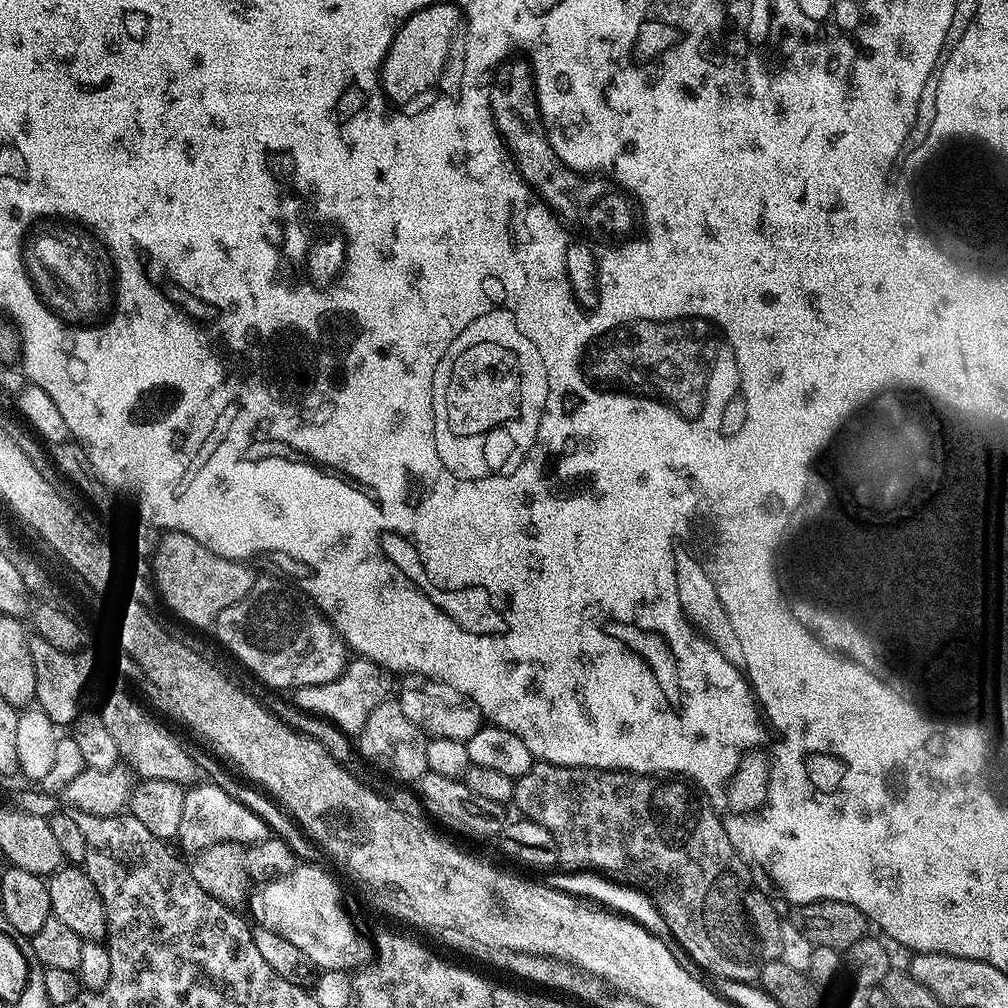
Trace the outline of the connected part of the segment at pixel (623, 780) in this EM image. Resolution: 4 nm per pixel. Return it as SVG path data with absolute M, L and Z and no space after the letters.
M533 763L531 770L516 780L516 795L514 804L521 808L527 819L538 822L554 838L560 855L559 863L572 870L591 870L607 874L615 883L623 884L629 888L637 888L645 896L652 899L656 909L662 914L666 926L670 926L670 934L694 958L697 969L705 968L713 972L717 978L725 980L741 980L752 982L759 977L760 968L766 966L771 960L780 959L780 925L782 917L776 913L774 905L768 901L768 896L760 888L752 885L753 869L738 854L738 850L730 842L720 816L713 810L712 805L691 783L680 778L657 778L652 774L639 772L625 772L614 768L567 768L561 764Z

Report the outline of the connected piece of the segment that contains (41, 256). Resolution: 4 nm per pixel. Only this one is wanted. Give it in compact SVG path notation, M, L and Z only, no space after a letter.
M43 208L34 214L26 212L23 238L16 243L16 256L20 259L20 272L24 272L24 280L40 308L62 324L62 328L90 328L90 322L96 322L98 330L104 330L114 325L114 320L120 316L120 288L124 277L121 275L120 257L122 253L116 242L110 241L96 228L92 220L87 220L77 212L52 212Z

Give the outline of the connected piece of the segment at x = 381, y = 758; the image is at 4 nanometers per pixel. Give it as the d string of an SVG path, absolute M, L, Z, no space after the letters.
M389 698L374 706L374 710L370 710L370 718L366 718L366 726L362 726L362 730L358 733L358 752L374 767L381 768L386 775L393 776L396 780L419 782L429 772L426 762L428 742L429 737L424 735L423 730L414 726L410 718L406 718L399 699Z

